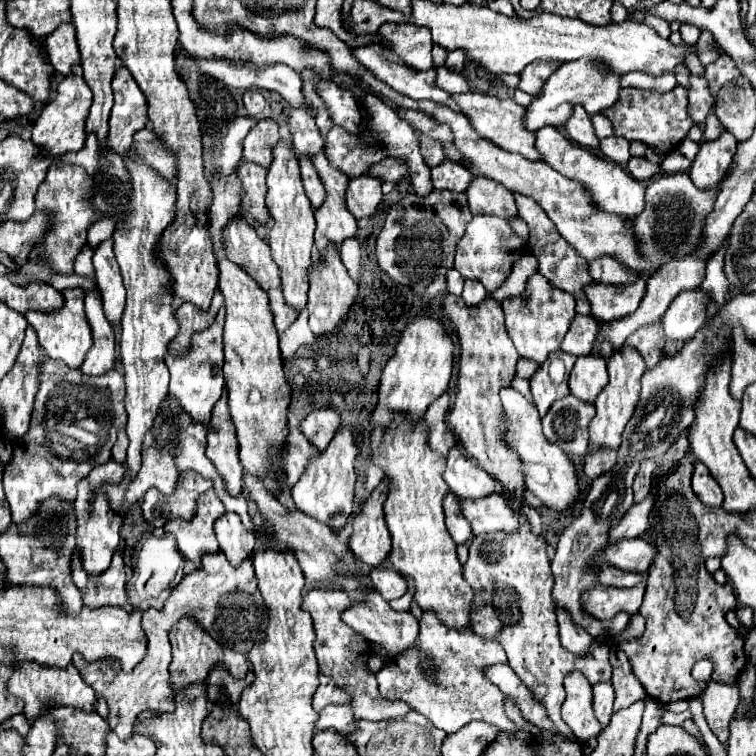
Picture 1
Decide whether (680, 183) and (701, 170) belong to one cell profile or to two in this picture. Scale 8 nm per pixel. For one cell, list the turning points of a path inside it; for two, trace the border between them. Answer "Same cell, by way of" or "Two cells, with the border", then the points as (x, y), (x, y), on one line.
Two cells, with the border (689, 173), (691, 181), (694, 182), (694, 184), (699, 189), (704, 190), (718, 186), (718, 184), (723, 179), (725, 179)

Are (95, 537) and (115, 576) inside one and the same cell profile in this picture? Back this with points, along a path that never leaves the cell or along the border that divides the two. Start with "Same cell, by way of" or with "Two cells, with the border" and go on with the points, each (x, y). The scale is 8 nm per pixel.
Two cells, with the border (72, 558), (79, 559), (83, 571), (86, 571), (89, 577), (98, 577), (110, 567), (115, 551), (120, 548)

